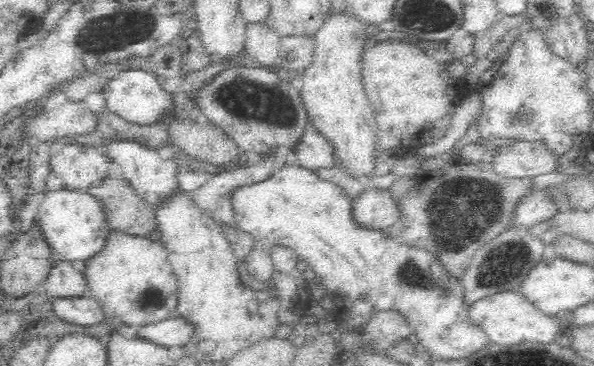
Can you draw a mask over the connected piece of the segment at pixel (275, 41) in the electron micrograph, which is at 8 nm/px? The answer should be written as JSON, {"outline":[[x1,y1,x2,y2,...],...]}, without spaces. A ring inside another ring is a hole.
{"outline":[[263,24,248,25,246,31,247,41,245,43,244,54,250,58,250,63,259,65,268,69,279,69,275,63,279,57,279,41,281,37,271,31,269,35,269,27]]}

